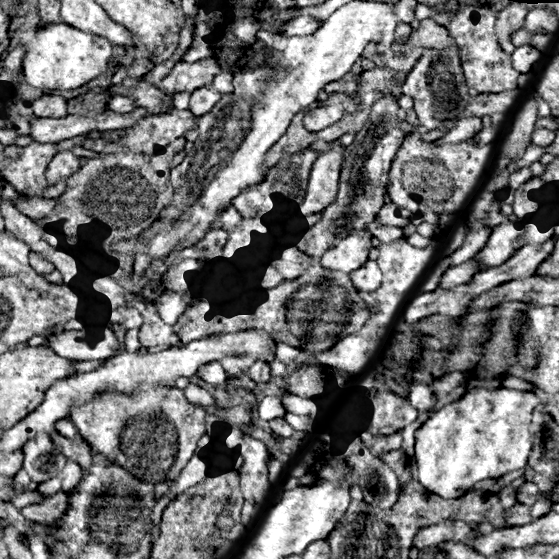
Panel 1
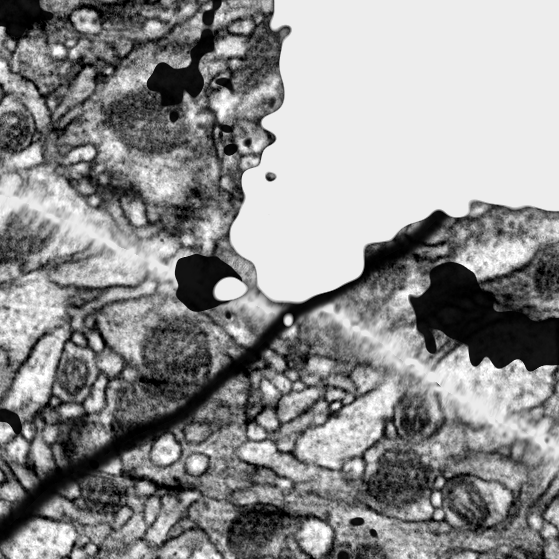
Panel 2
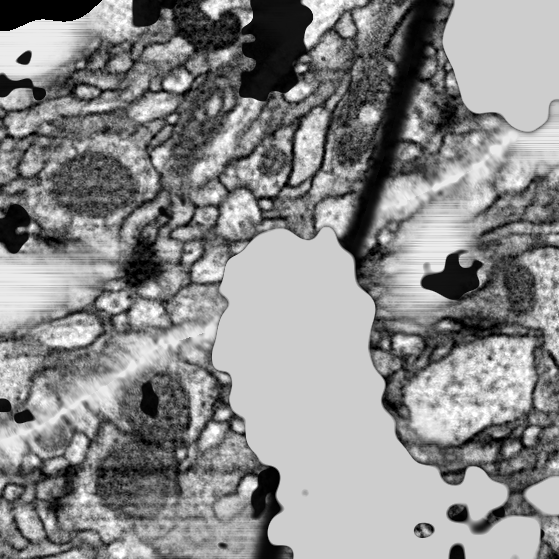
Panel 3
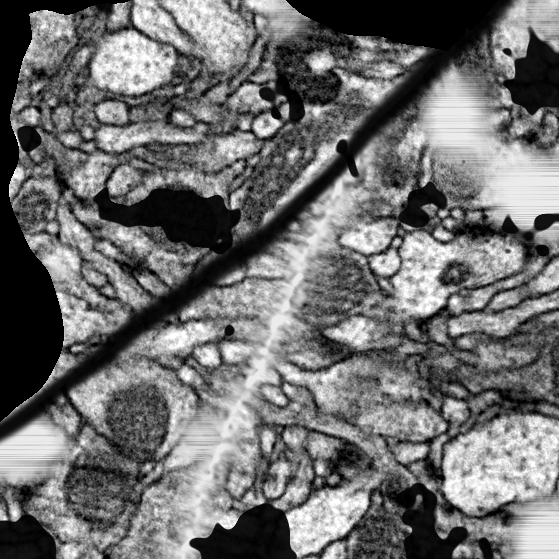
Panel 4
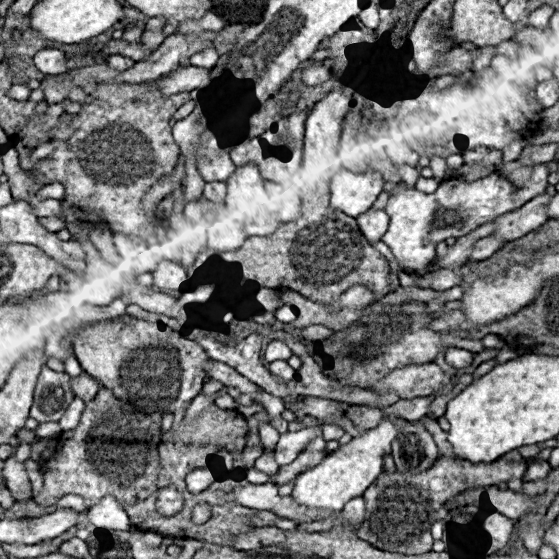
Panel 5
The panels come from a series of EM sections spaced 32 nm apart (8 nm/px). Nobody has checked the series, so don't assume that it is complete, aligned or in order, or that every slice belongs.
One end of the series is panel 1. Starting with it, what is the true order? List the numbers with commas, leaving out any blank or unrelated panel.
1, 4, 3, 5, 2

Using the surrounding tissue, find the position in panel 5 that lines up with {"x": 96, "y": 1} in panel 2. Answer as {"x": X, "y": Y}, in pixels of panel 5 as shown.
{"x": 59, "y": 41}

